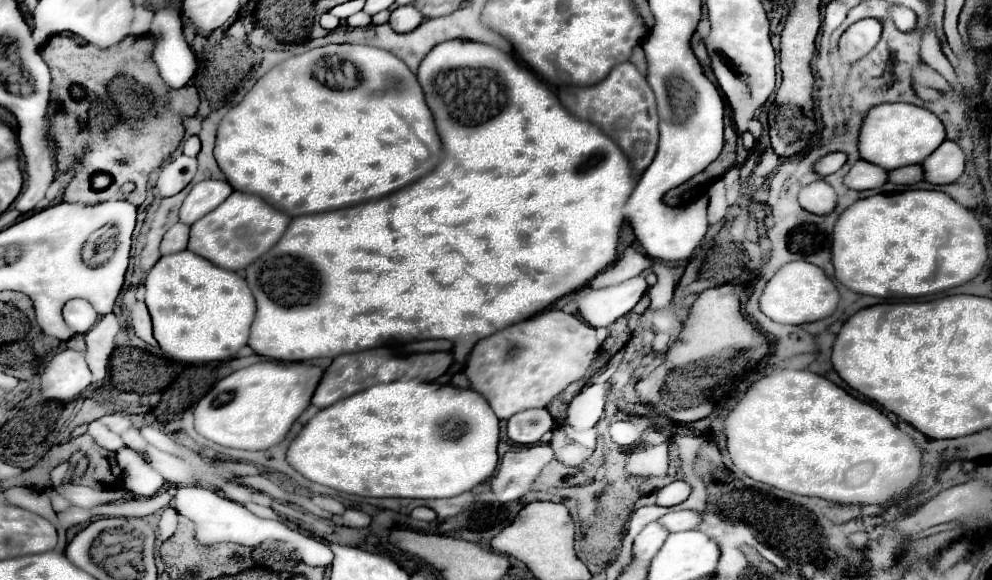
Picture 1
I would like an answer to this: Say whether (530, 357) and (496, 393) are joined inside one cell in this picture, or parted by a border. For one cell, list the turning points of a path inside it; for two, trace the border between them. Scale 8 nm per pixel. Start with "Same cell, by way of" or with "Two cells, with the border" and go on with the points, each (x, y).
Same cell, by way of (501, 384)

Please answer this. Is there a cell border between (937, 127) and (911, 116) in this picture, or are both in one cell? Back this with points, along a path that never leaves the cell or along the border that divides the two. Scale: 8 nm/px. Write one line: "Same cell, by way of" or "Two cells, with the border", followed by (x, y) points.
Same cell, by way of (925, 116)

